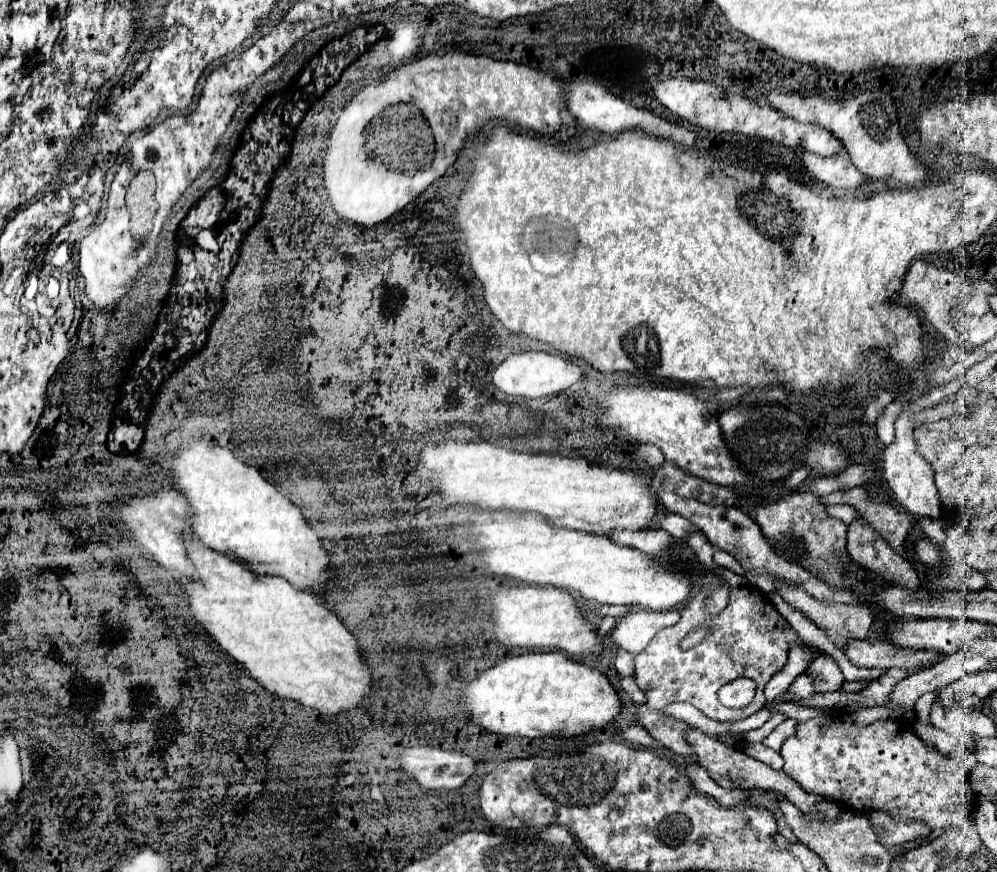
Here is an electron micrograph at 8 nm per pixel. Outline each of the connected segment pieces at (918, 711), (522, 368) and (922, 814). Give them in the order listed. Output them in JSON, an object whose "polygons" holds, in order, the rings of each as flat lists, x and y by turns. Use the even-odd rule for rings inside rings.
{"polygons":[[[925,693,915,703,915,715,923,725,929,725,929,711,931,711,933,701,935,701,935,693]],[[525,351,525,353,513,353,507,361,503,361,493,371,493,385,515,397,527,397,527,399,539,399,539,397,551,397,559,395,571,385,575,385,581,379,583,371,567,357,551,355,545,351]],[[827,711,823,717,799,723,797,735,783,743,781,755,785,759,783,771,807,793,831,797,833,801,851,805,853,811,883,809,891,817,925,821,931,829,951,827,973,813,973,809,969,809,969,771,963,761,925,747,913,729,901,721,875,721,865,727,855,727,845,721,841,711]]]}

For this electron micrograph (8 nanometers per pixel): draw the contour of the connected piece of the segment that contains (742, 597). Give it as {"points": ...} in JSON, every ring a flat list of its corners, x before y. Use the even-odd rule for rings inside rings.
{"points":[[751,587,731,589,731,601,717,617,703,615,703,595,709,593,711,591,701,589,693,599,689,599,689,603,681,611,681,621,673,627,659,631,649,647,643,653,635,655,637,685,647,695,647,705,651,709,663,709,669,703,687,701,711,719,739,721,757,713,767,703,763,695,765,685,775,673,785,667,791,645,803,645,803,641,761,591],[699,623,709,625,713,633,709,633,709,637,705,637,701,645,683,651,683,637,687,637,687,633,691,633],[739,675,749,677,757,683,757,695,749,707,737,711,721,705,717,699,717,691,729,681,739,679]]}

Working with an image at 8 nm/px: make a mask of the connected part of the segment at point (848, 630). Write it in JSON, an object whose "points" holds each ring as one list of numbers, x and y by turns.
{"points":[[781,583,779,589,781,597,791,603,795,609,803,611,819,629,823,629,827,633,827,637,841,649,841,641,853,641,853,639,865,639,869,633,873,623,873,613,871,607,867,603,861,605,833,605,833,603,821,603,817,599,813,599,811,595,807,595,801,587,791,587]]}

